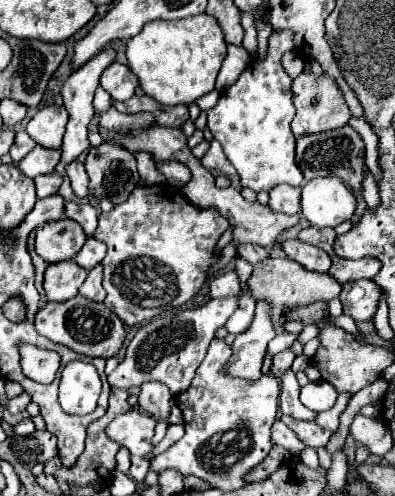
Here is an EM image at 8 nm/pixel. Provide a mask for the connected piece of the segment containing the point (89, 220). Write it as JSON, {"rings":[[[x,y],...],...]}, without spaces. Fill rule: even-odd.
{"rings":[[[66,203],[64,205],[64,215],[76,223],[80,223],[80,227],[84,229],[84,233],[90,237],[98,225],[98,217],[96,217],[96,209],[92,205],[76,205],[76,203]]]}

